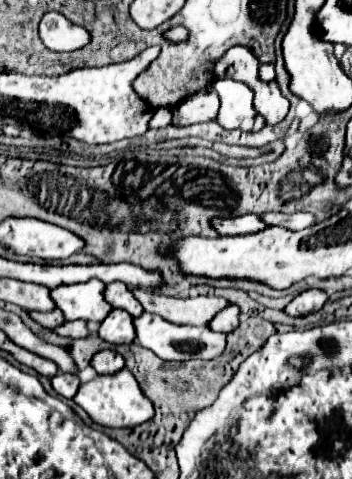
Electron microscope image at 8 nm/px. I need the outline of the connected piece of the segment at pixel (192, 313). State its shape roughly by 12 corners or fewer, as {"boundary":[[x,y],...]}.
{"boundary":[[134,288],[146,312],[172,324],[206,326],[230,302],[170,298]]}

